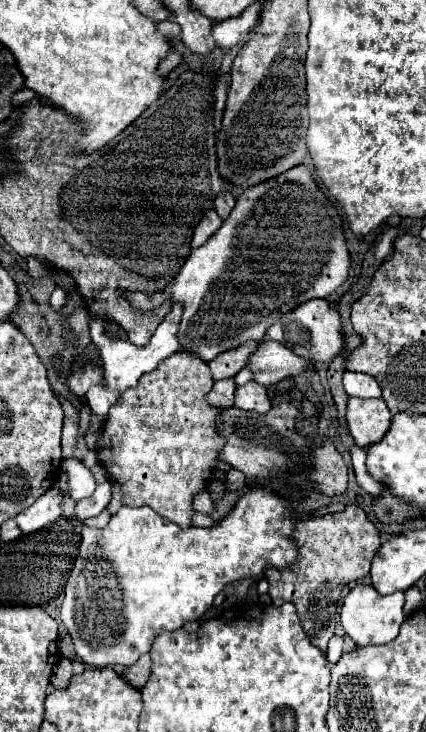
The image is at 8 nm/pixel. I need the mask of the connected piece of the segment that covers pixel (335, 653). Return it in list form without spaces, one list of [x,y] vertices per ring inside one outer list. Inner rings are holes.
[[[334,636],[334,638],[328,642],[326,658],[328,658],[332,664],[336,664],[336,662],[340,660],[340,656],[342,656],[342,644],[344,644],[344,640],[342,640],[340,636]]]

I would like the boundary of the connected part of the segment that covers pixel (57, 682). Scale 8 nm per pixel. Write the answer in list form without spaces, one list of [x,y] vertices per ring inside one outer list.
[[[60,658],[60,662],[54,666],[52,670],[52,676],[50,676],[50,682],[56,686],[56,688],[64,688],[68,686],[68,680],[72,678],[72,664],[68,658]]]

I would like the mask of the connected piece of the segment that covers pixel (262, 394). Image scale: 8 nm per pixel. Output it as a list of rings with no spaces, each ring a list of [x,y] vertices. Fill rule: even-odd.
[[[248,382],[248,384],[236,388],[234,406],[242,408],[242,410],[254,410],[258,414],[266,414],[272,404],[268,400],[264,386],[260,386],[256,382]]]

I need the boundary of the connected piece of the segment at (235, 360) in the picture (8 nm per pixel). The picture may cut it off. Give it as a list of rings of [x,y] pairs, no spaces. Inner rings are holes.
[[[246,344],[246,346],[240,346],[240,348],[236,348],[236,350],[222,352],[222,354],[216,356],[214,360],[210,360],[208,366],[210,366],[210,370],[212,370],[214,382],[216,382],[216,380],[226,380],[226,378],[232,378],[234,374],[238,374],[238,372],[244,368],[248,356],[250,356],[254,350],[256,350],[254,344]]]

